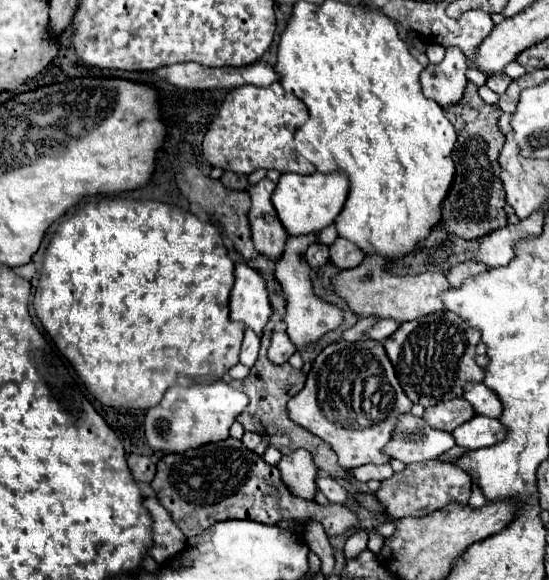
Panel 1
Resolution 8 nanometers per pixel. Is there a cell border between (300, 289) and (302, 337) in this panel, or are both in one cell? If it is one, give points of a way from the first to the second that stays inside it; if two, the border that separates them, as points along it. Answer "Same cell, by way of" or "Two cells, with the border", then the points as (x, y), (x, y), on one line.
Same cell, by way of (300, 319)

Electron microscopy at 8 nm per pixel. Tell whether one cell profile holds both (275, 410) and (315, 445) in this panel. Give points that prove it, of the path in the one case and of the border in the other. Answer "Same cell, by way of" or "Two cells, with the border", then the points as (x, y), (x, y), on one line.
Same cell, by way of (304, 437)

